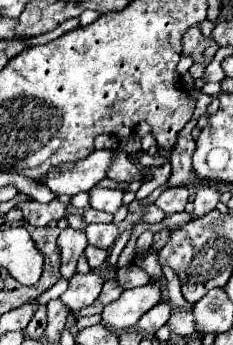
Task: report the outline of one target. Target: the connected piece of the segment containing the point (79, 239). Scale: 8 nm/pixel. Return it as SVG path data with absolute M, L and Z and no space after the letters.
M66 227L58 235L58 247L62 253L62 277L72 277L76 273L76 263L86 247L86 235L84 231Z

